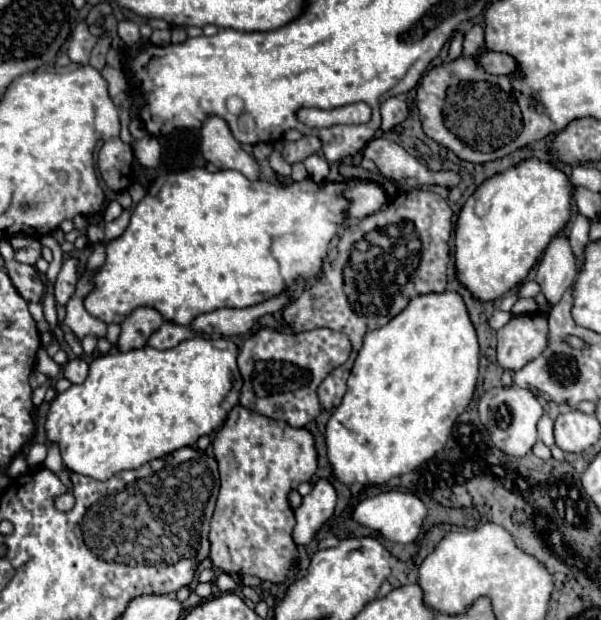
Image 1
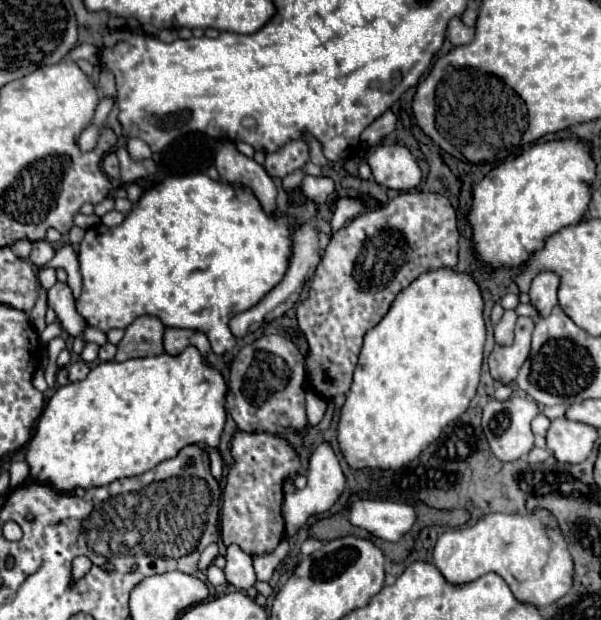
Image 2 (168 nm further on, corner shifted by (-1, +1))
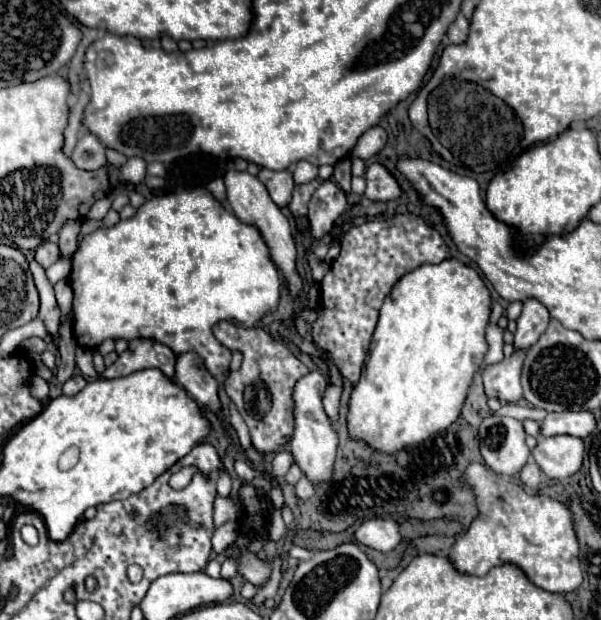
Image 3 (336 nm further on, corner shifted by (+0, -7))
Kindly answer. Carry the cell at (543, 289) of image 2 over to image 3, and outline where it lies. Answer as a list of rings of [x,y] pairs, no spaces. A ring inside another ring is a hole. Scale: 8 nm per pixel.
[[[527,300],[523,302],[523,312],[517,320],[517,332],[515,332],[515,350],[529,350],[539,336],[545,332],[549,324],[549,312],[539,300]]]

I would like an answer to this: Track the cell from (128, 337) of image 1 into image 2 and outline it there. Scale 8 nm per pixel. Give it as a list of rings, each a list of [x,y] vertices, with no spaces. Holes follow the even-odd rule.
[[[140,316],[136,318],[124,332],[124,338],[118,344],[116,362],[122,362],[126,358],[138,358],[138,356],[156,356],[162,354],[162,334],[164,324],[156,316]]]

